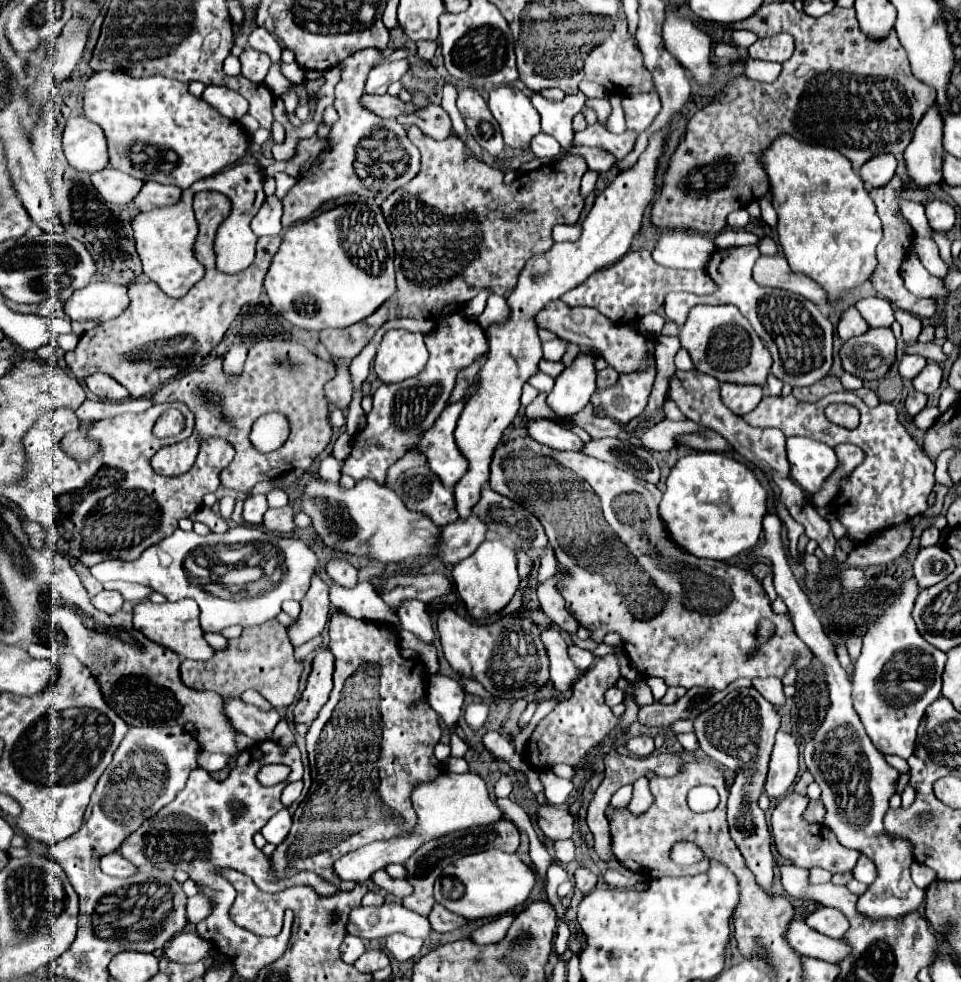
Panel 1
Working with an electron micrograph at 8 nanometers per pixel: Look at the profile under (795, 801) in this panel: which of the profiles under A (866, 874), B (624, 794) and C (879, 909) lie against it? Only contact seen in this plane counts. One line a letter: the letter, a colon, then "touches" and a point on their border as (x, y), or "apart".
A: touches (856, 861)
B: apart
C: touches (839, 840)

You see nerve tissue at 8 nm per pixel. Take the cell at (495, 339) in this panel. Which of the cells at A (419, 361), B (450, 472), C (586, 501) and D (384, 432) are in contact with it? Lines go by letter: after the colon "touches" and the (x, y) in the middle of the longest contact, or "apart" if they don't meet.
A: apart
B: touches (459, 447)
C: touches (491, 462)
D: touches (486, 339)

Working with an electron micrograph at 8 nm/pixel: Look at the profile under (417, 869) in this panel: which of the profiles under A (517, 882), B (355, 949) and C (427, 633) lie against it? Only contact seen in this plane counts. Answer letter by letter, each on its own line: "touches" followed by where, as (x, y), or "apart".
A: touches (461, 857)
B: apart
C: apart

